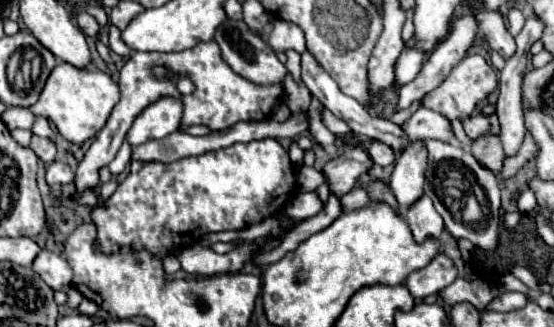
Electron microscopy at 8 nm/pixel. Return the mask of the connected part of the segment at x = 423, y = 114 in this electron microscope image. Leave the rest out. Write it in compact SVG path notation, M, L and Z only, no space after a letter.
M420 107L410 121L404 125L410 139L440 139L440 141L456 141L450 121L426 107Z

